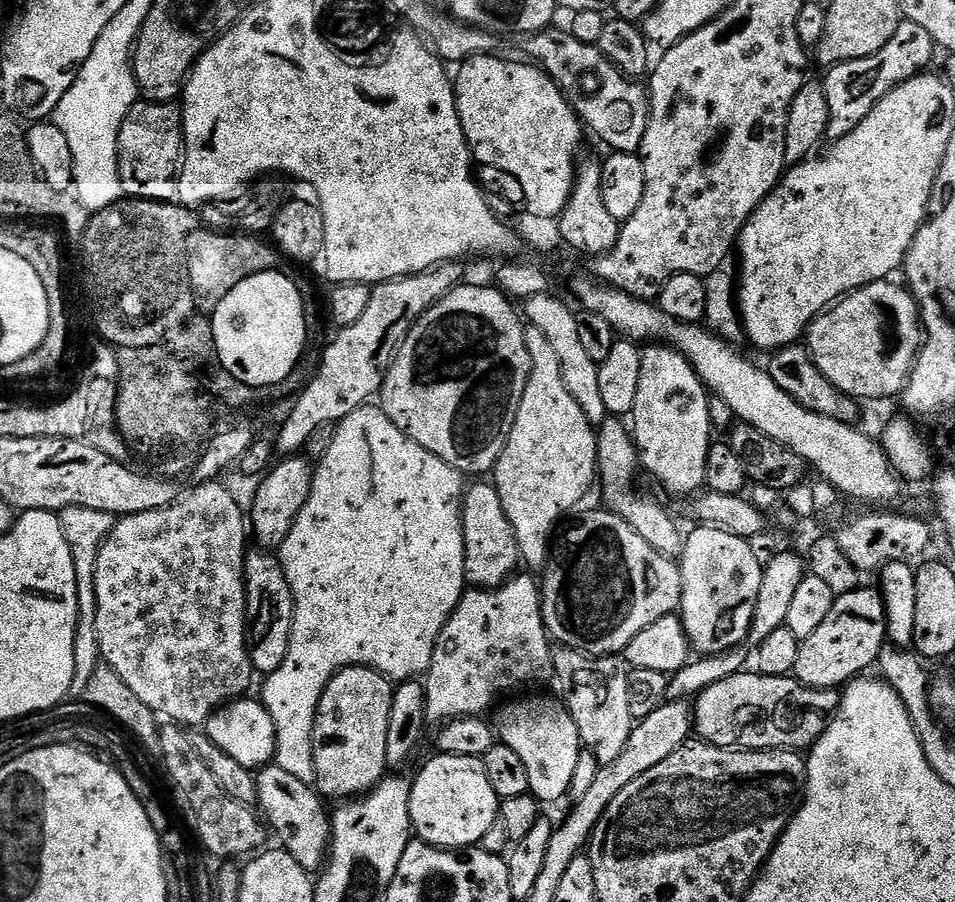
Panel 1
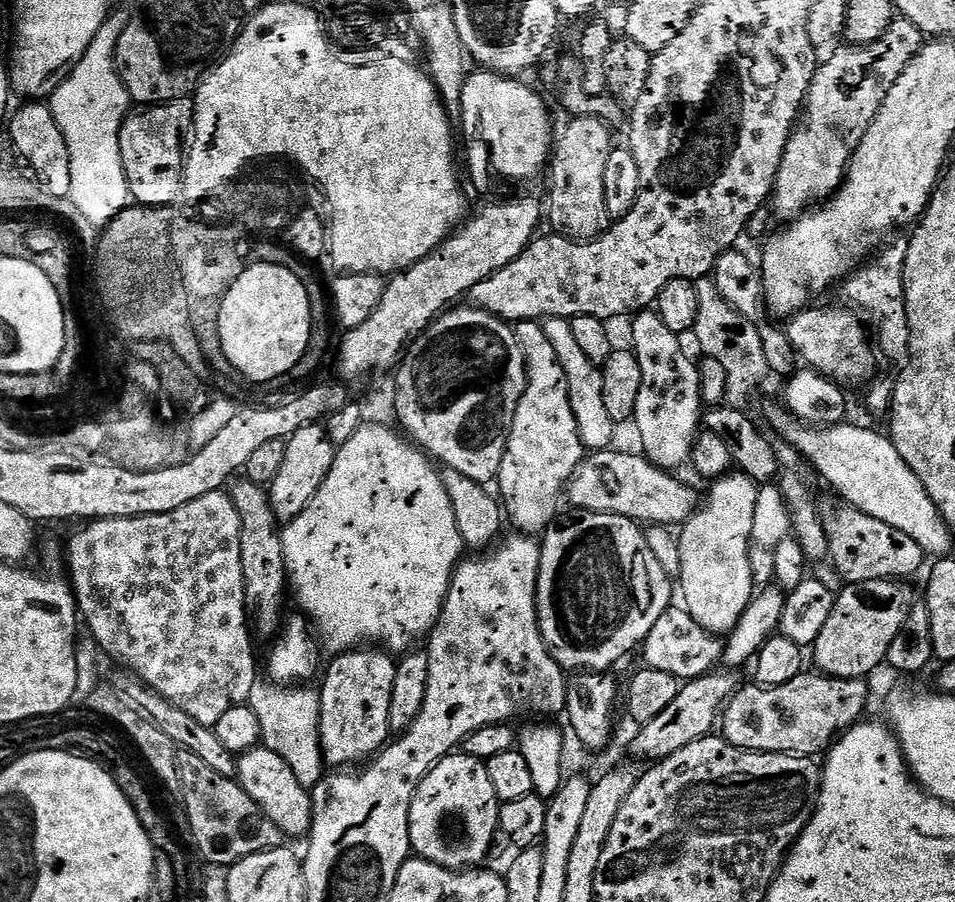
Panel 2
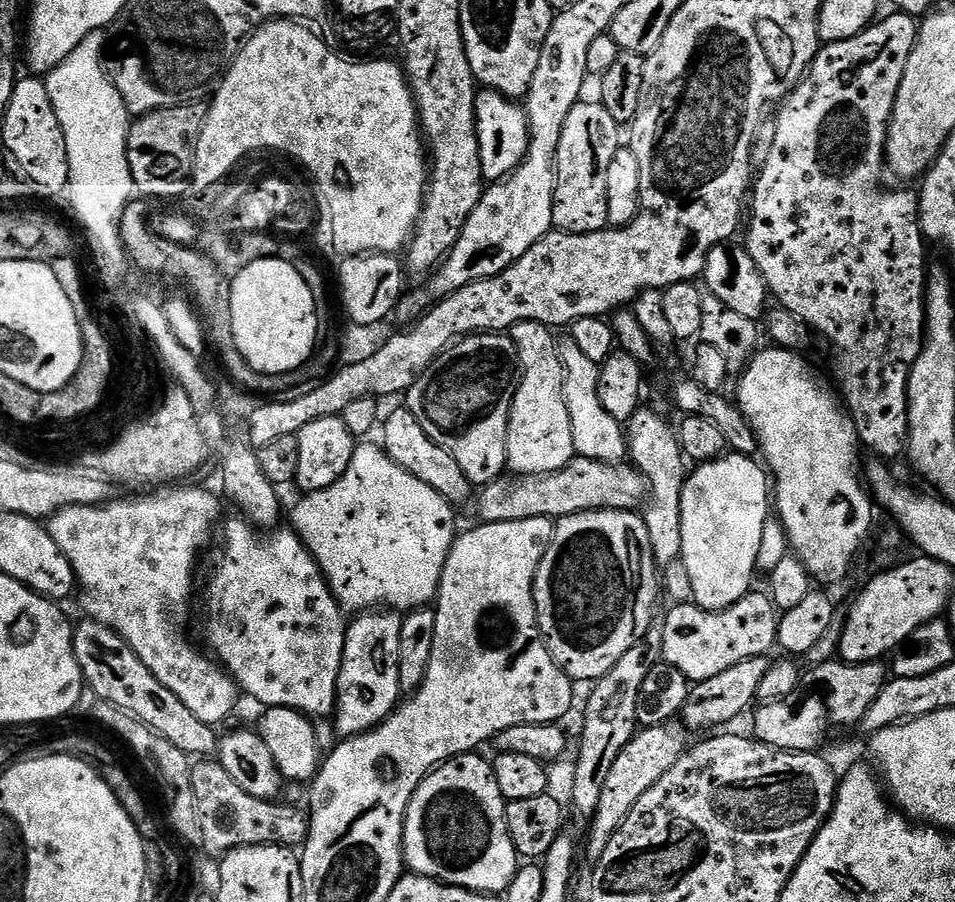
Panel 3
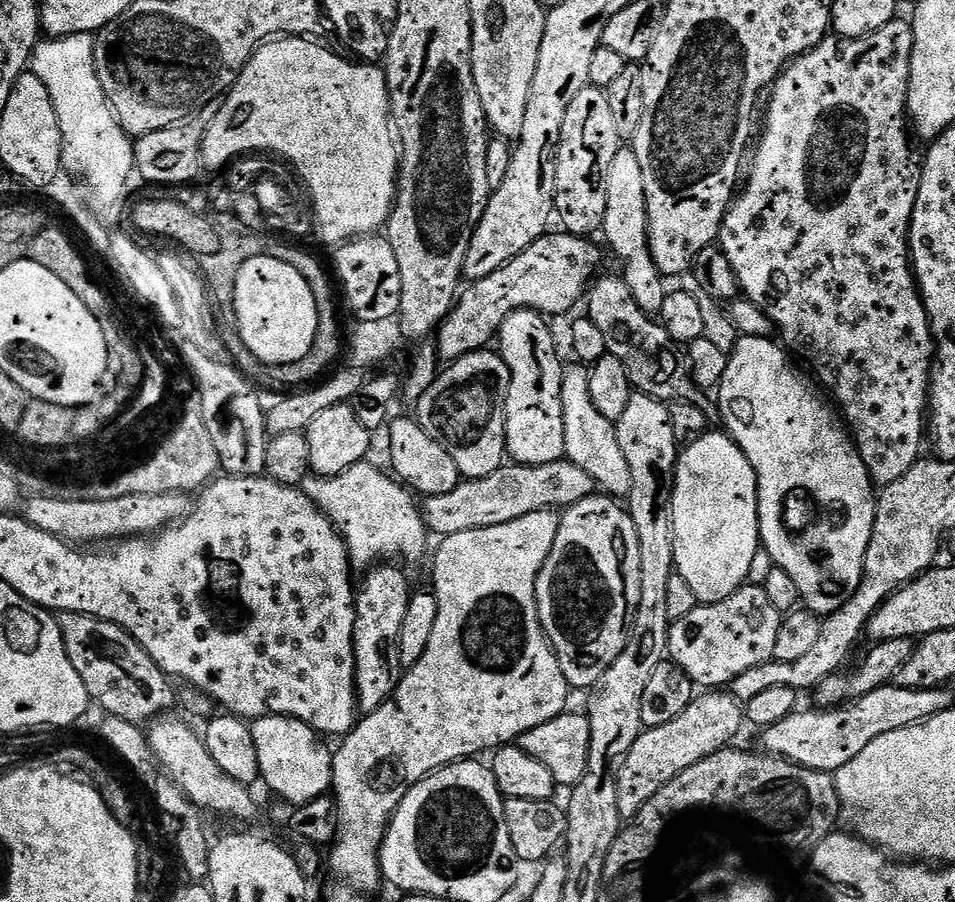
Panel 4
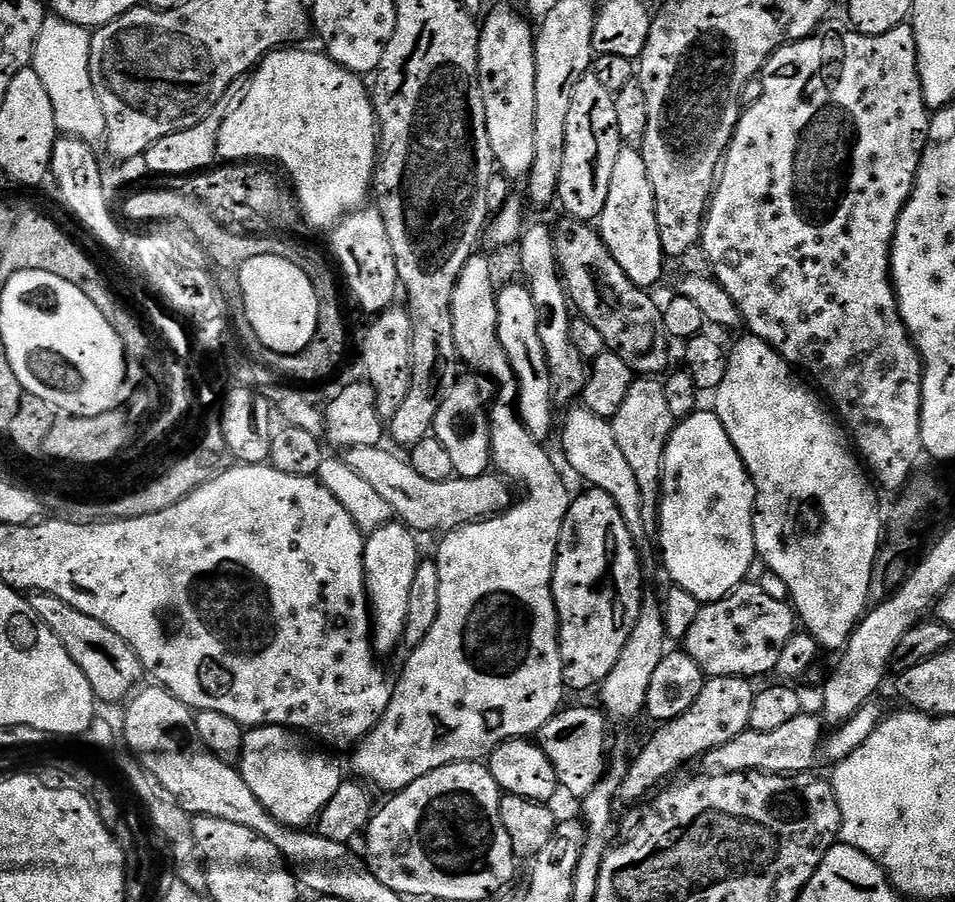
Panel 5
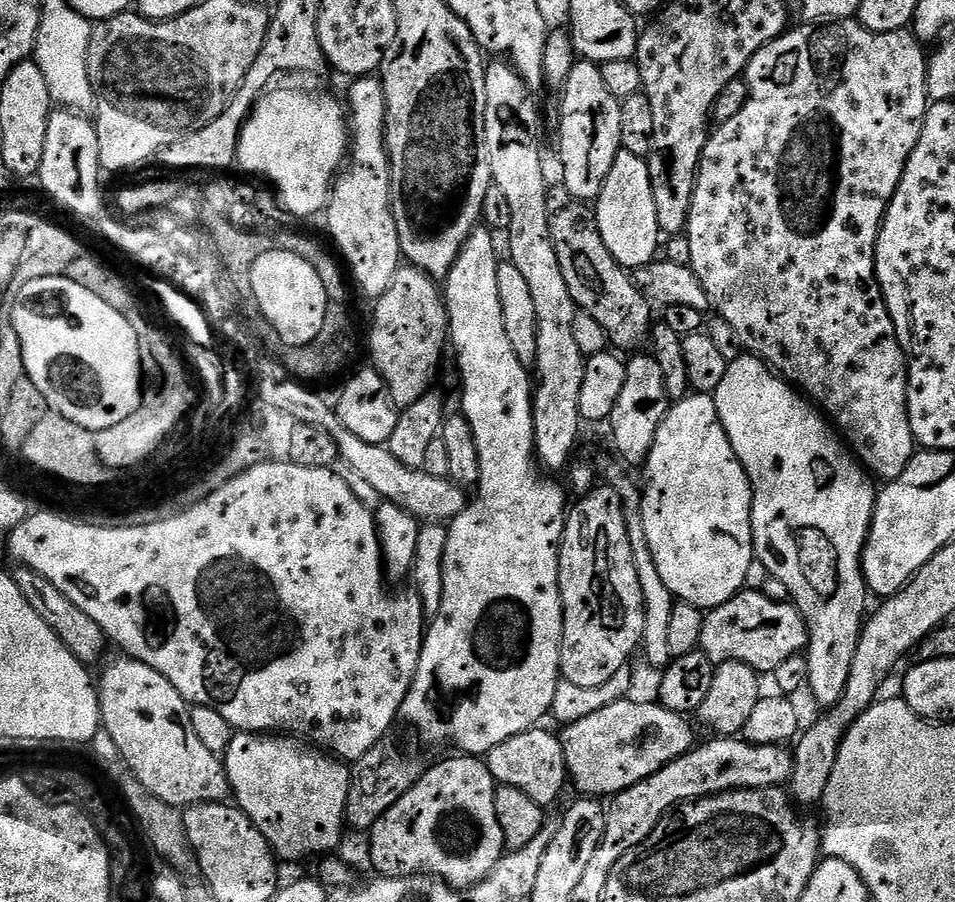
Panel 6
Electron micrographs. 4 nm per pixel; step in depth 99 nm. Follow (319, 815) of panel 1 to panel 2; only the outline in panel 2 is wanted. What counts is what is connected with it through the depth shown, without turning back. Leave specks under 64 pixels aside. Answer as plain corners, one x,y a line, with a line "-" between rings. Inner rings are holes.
255,746
246,752
241,752
236,758
236,774
234,777
237,784
258,802
258,806
278,826
278,830
284,832
285,837
307,837
312,830
312,793
298,777
294,770
274,754
274,750
263,746

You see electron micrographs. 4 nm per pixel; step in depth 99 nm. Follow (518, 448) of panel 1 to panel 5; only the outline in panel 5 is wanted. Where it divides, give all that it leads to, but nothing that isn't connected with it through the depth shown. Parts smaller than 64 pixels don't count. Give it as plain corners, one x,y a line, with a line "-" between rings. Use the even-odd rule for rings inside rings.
527,283
508,284
496,294
498,302
498,338
506,350
506,358
516,375
518,389
518,411
520,421
530,430
535,440
547,441
552,432
552,404
554,389
552,375
546,362
546,350
542,348
542,337
538,334
538,306

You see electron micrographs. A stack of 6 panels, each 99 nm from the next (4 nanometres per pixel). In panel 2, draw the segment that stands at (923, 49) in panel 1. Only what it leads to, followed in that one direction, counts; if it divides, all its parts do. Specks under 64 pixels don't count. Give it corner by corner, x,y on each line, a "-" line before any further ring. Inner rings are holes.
896,18
882,38
876,42
870,42
869,45
860,47
837,47
831,53
833,56
825,64
823,61
817,67
812,84
808,88
808,98
802,109
802,119
788,139
788,145
782,154
782,166
776,175
776,187
773,188
770,197
771,207
776,207
778,215
788,216
787,218
795,217
797,214
827,201
843,184
844,177
848,174
848,164
852,160
852,155
858,150
866,130
870,130
870,122
874,122
874,118
880,113
880,107
884,105
884,99
890,86
894,86
894,82
898,82
902,70
906,70
906,66
910,66
910,62
920,53
920,49
924,47
925,43
924,33
918,30
918,26
914,26
914,22

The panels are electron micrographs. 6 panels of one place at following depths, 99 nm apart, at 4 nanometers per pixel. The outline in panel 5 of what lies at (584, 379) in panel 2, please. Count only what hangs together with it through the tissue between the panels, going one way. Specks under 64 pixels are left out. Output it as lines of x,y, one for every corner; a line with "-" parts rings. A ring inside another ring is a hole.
583,406
569,407
567,412
568,417
564,420
564,456
569,466
588,483
585,485
602,490
614,498
633,540
643,541
646,529
642,522
642,490
638,490
638,478
634,478
634,470
630,470
614,438
611,423
598,418
598,414

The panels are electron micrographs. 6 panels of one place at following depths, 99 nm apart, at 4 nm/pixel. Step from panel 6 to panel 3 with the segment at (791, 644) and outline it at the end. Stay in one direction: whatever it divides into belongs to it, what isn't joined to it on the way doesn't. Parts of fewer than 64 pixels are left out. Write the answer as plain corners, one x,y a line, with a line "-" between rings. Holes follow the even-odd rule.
753,590
748,595
742,597
737,604
724,608
721,612
708,612
705,608
699,608
694,602
678,604
669,607
668,617
662,621
662,653
663,663
674,666
682,670
682,674
689,682
699,682
701,680
717,677
724,670
729,670
732,666
737,666
747,659
767,657
771,648
777,647
776,635
778,634
778,609
772,602
772,597
759,590

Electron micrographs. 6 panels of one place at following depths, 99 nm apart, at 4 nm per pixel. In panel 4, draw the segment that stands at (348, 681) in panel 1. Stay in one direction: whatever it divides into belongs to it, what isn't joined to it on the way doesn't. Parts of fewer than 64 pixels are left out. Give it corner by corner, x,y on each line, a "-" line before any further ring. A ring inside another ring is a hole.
384,562
379,566
373,567
368,577
364,580
364,585
359,585
356,592
356,621
354,622
354,662
356,663
356,703
361,713
367,714
378,710
378,706
382,706
382,702
386,702
392,696
392,692
400,684
402,669
399,662
399,635
402,631
402,622
405,621
406,610
410,607
412,595
414,593
414,586
408,581
408,576
400,568
395,568
395,563

